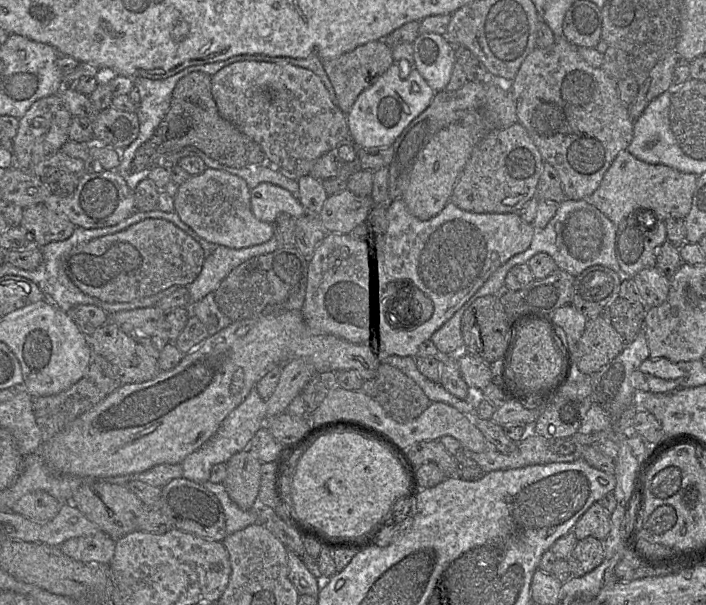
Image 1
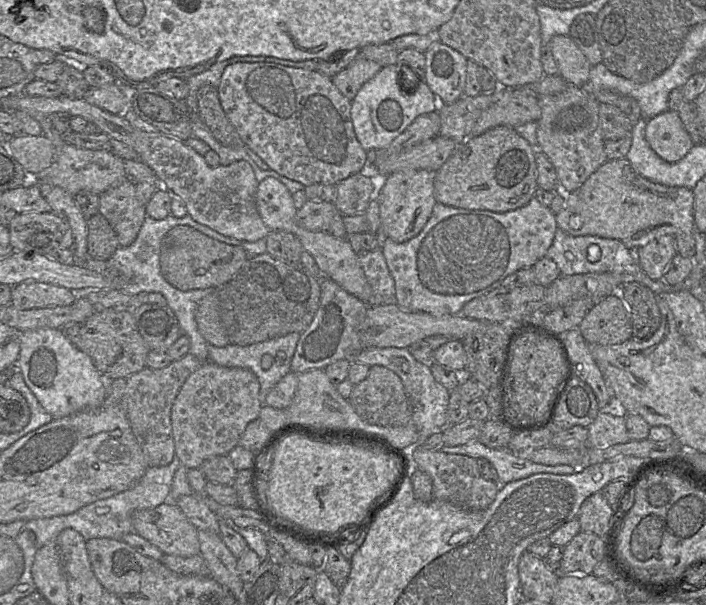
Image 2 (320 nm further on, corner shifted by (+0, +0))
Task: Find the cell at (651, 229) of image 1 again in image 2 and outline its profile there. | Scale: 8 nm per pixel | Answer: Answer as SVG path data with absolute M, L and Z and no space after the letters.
M664 235L635 250L636 261L648 277L663 279L665 271L677 254L675 236Z

